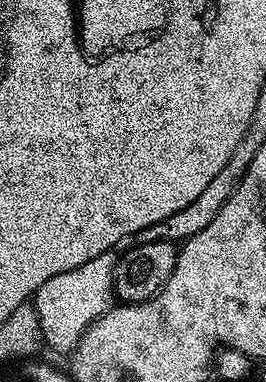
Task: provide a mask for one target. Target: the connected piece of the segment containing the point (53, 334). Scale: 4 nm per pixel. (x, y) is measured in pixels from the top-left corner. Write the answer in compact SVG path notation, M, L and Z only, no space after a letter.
M103 252L95 259L82 263L71 271L64 271L46 280L39 287L32 300L32 306L39 317L45 346L64 355L71 354L80 342L84 330L111 309L116 296L113 287L117 254Z

